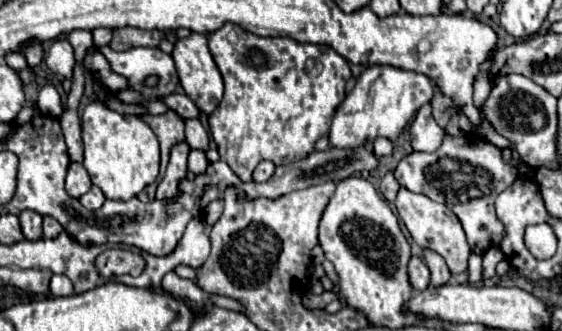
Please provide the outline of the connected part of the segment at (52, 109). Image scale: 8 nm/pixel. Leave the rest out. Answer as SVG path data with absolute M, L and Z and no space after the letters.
M46 85L42 87L40 95L38 95L38 111L42 115L50 115L50 117L60 117L64 113L64 105L60 99L60 93L54 89L54 85Z

